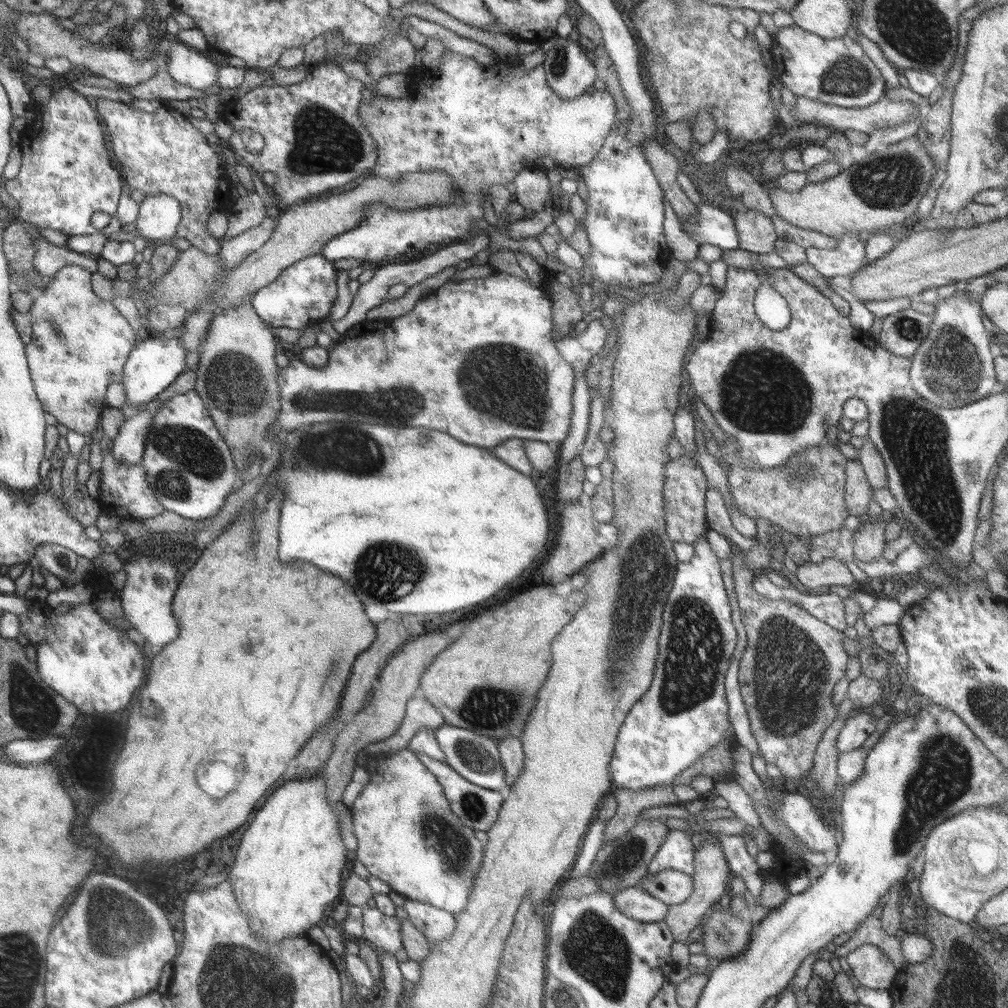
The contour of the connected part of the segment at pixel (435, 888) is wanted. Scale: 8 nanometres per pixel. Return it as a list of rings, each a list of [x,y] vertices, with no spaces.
[[[408,750],[386,752],[389,754],[382,758],[381,766],[366,768],[372,774],[372,782],[365,786],[350,808],[354,836],[358,841],[358,850],[353,853],[353,858],[362,863],[372,876],[384,880],[391,890],[406,899],[428,904],[453,915],[465,912],[470,904],[475,877],[485,858],[485,850],[482,850],[482,844],[474,836],[473,828],[465,826],[452,813],[440,780],[415,753]]]

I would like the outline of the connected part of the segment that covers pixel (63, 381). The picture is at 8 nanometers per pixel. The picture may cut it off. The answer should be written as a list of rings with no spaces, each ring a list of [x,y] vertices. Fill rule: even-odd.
[[[68,265],[64,269],[60,269],[53,277],[51,277],[51,283],[49,288],[40,292],[34,293],[34,303],[32,303],[32,309],[30,309],[31,328],[32,328],[32,342],[30,345],[26,345],[25,354],[29,356],[29,370],[30,375],[33,376],[34,383],[36,384],[37,393],[41,398],[41,401],[45,405],[45,409],[50,411],[50,414],[57,418],[57,422],[64,424],[66,428],[74,432],[80,432],[90,436],[90,432],[96,430],[98,422],[100,422],[100,412],[102,412],[102,402],[104,402],[104,396],[106,396],[108,387],[113,383],[120,383],[125,377],[124,371],[126,362],[129,361],[128,352],[132,352],[132,348],[136,348],[136,332],[132,330],[133,326],[116,307],[110,301],[105,301],[99,298],[98,295],[93,294],[92,289],[92,276],[93,274],[86,270],[84,267],[78,265]]]

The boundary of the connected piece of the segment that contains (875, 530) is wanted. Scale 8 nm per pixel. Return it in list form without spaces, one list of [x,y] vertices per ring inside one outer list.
[[[868,519],[856,529],[854,539],[854,558],[861,561],[874,562],[882,557],[887,540],[884,539],[885,522]]]

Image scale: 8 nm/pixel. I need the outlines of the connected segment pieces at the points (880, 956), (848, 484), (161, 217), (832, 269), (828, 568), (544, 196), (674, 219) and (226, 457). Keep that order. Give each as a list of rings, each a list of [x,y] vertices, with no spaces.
[[[871,944],[858,946],[846,958],[851,974],[869,989],[889,989],[900,971],[880,949]]]
[[[855,460],[846,463],[845,501],[850,515],[865,517],[873,488],[867,481],[863,466]]]
[[[159,194],[158,196],[146,196],[138,209],[139,215],[134,221],[136,231],[139,232],[149,244],[159,242],[170,242],[173,237],[177,236],[177,226],[181,221],[181,206],[180,201],[176,200],[169,194]]]
[[[850,233],[837,239],[834,250],[806,250],[807,261],[825,277],[851,277],[865,263],[865,244],[858,239],[858,234]]]
[[[825,558],[822,562],[812,561],[798,565],[795,571],[796,580],[808,589],[822,588],[822,586],[845,586],[853,588],[856,585],[854,576],[842,563],[835,558]]]
[[[527,168],[519,172],[513,180],[517,188],[516,202],[535,213],[544,211],[551,198],[551,183],[546,175],[542,168]]]
[[[668,200],[664,202],[664,215],[666,242],[671,246],[675,258],[684,262],[697,258],[700,244],[683,231],[681,221]]]
[[[195,390],[173,396],[158,407],[148,430],[148,442],[144,445],[141,465],[145,468],[147,481],[165,510],[176,512],[190,520],[207,521],[222,508],[226,497],[242,483],[230,447],[222,439],[209,409]]]

